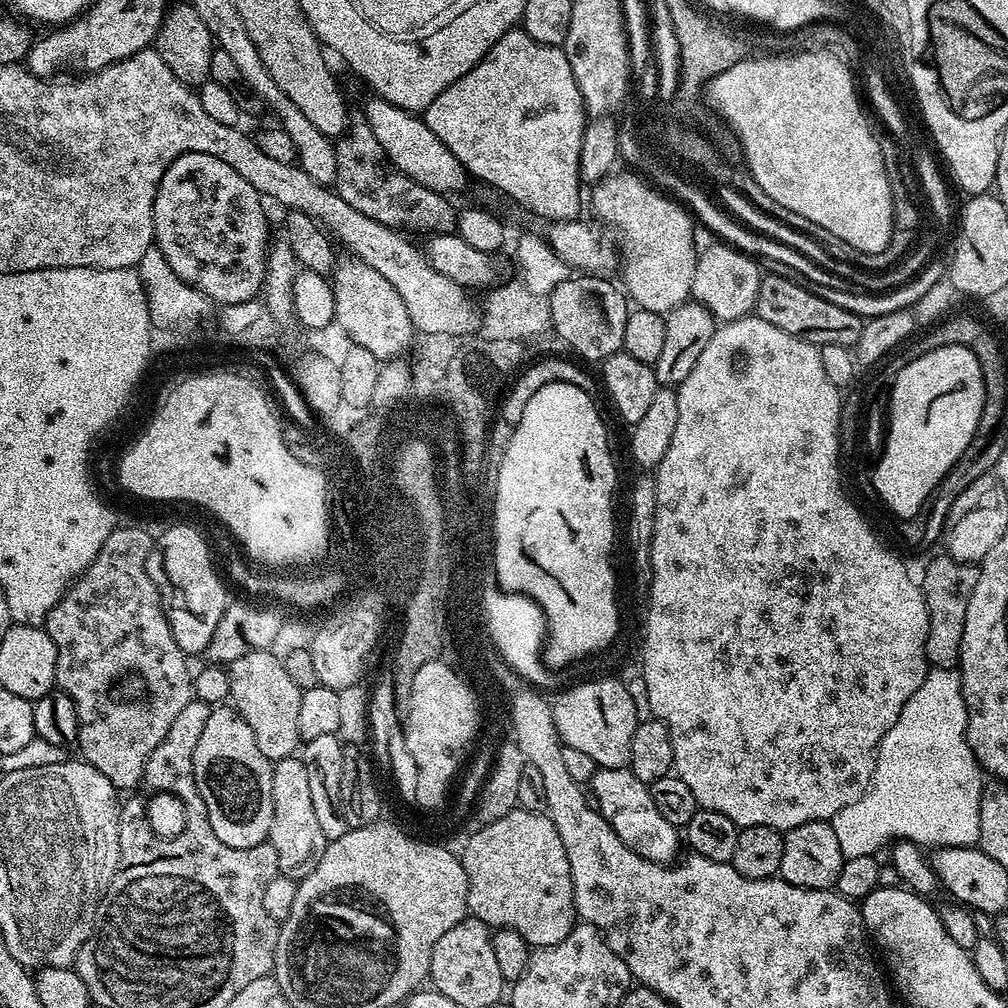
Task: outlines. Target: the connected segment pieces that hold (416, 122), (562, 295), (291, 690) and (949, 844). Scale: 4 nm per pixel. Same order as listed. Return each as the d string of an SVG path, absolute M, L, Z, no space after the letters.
M373 95L372 100L364 104L363 121L378 138L378 146L382 146L384 156L401 172L414 182L426 186L430 190L441 194L453 194L464 188L464 183L470 180L464 171L462 162L450 154L447 146L432 133L430 126L424 124L423 119L415 112L407 112L398 106L382 99L381 96Z
M572 274L548 296L551 331L556 331L578 355L588 360L603 362L606 357L621 351L630 304L625 293L617 285L616 288L600 274Z
M271 651L247 652L242 658L227 665L228 695L231 707L254 730L254 742L267 760L273 762L297 755L302 741L298 734L298 706L300 689L290 674L282 670L282 662Z
M929 667L928 673L925 675L925 680L922 682L922 686L920 686L918 690L914 690L914 694L906 702L906 706L902 706L902 714L898 718L898 722L894 722L894 726L890 726L890 730L882 738L880 747L876 749L875 753L876 769L872 775L872 785L868 787L867 792L865 792L862 798L858 798L858 802L846 806L846 810L838 810L838 814L834 814L830 821L832 829L838 834L845 857L866 856L873 851L872 824L884 824L881 826L880 832L888 839L888 842L908 840L910 843L919 844L928 850L935 850L937 848L966 848L979 845L980 793L984 791L986 780L982 775L980 765L976 762L976 755L972 753L972 747L968 744L968 715L966 714L966 702L962 698L962 682L960 681L960 673L956 668Z

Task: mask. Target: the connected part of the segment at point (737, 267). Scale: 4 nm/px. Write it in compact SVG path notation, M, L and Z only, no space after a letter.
M725 242L713 243L709 248L699 249L694 266L691 299L710 310L717 322L741 320L756 307L762 269L755 264L757 261L747 251L741 251Z

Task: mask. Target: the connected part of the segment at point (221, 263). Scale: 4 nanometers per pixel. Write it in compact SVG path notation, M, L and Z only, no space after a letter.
M197 152L182 154L168 167L166 174L162 174L162 182L158 186L158 194L154 198L155 247L160 248L166 262L169 263L170 269L174 270L174 274L182 282L196 288L204 296L207 296L210 301L216 304L218 302L217 305L241 304L247 300L255 300L261 295L264 278L268 274L270 239L268 240L268 216L264 213L263 203L265 204L265 201L262 199L260 192L254 190L254 186L250 186L250 182L246 182L246 178L242 178L242 174L238 174L238 170L234 170L234 166L222 162L222 158L214 158L214 154L198 154Z

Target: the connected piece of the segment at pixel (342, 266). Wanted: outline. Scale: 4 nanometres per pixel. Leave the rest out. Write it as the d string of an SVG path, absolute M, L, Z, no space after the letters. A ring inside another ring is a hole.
M344 254L344 257L341 255L335 261L330 279L334 290L335 327L337 329L340 327L342 331L348 332L349 338L352 339L351 343L355 347L370 350L370 354L374 354L381 362L403 357L405 355L403 352L406 350L408 352L412 348L414 329L410 322L410 314L406 314L406 306L402 303L398 290L394 290L394 286L390 286L390 282L386 282L386 278L382 278L382 274L378 274L378 270L366 266L366 262L362 262L354 255Z

